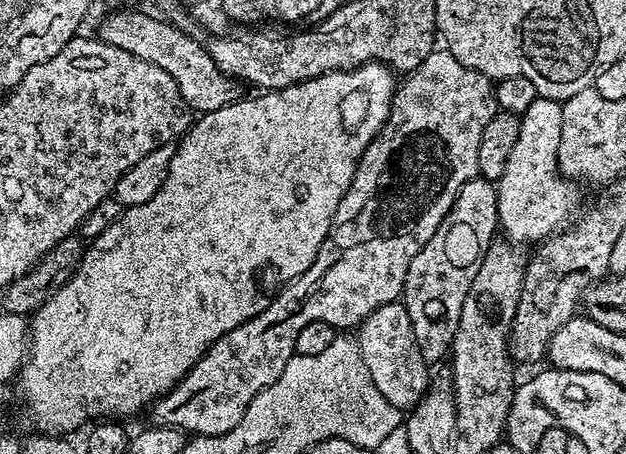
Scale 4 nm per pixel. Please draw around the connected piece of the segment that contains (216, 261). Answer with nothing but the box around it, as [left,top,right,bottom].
[16,61,396,435]

